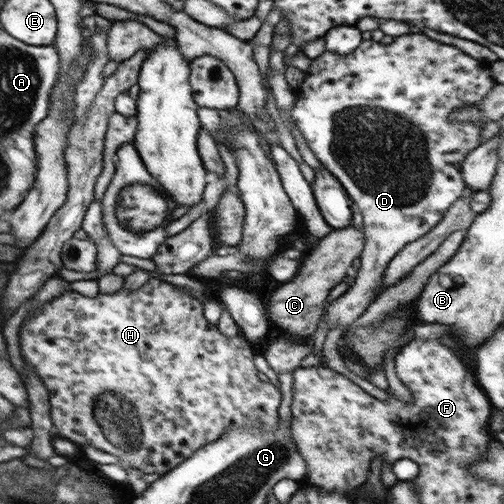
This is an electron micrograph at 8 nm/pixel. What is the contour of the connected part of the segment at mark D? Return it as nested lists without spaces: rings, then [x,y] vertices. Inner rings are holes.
[[[418,30],[397,36],[390,44],[363,40],[350,54],[326,50],[311,60],[301,88],[296,90],[297,101],[290,118],[316,158],[330,169],[356,204],[362,214],[365,234],[354,284],[325,307],[328,331],[337,324],[345,328],[365,314],[381,293],[383,276],[391,259],[408,243],[428,234],[442,220],[444,212],[466,192],[468,186],[461,175],[461,164],[482,141],[487,122],[457,122],[449,120],[449,114],[462,107],[479,105],[497,84],[488,65],[450,42],[431,39]]]

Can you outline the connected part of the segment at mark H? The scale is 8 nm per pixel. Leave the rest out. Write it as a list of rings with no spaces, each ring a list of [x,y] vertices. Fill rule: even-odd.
[[[150,277],[146,284],[138,290],[120,289],[113,294],[98,293],[96,297],[86,297],[76,291],[68,290],[53,298],[50,302],[41,304],[24,319],[20,328],[20,352],[28,368],[34,368],[36,374],[48,390],[50,417],[55,426],[56,434],[75,442],[81,447],[94,446],[102,452],[116,456],[122,466],[129,466],[145,474],[158,473],[166,475],[170,470],[182,465],[183,460],[190,458],[200,447],[216,442],[231,428],[251,426],[265,428],[273,432],[279,421],[278,409],[282,394],[270,382],[262,382],[254,366],[254,350],[241,336],[226,338],[217,325],[212,324],[205,316],[203,303],[186,293],[182,287],[177,287],[161,279]]]

